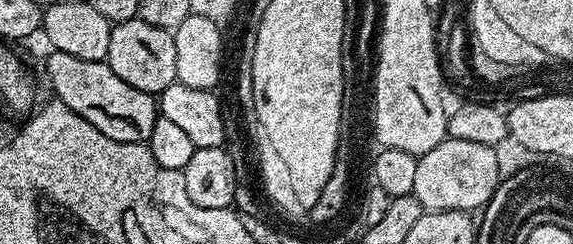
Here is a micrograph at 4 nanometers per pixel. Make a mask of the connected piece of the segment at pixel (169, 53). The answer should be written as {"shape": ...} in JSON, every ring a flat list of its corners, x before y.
{"shape":[[140,19,115,23,110,36,110,48,107,49,107,64,116,76,131,87,153,96,159,95,176,81,177,52,172,35,171,31,153,28]]}

